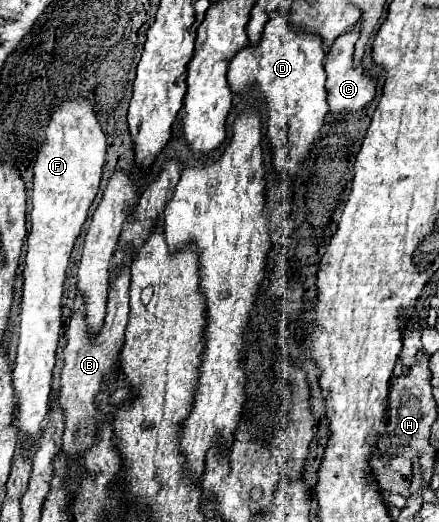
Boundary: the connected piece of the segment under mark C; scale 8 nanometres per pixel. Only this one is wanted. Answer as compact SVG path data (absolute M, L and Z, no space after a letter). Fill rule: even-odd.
M354 27L350 33L340 35L330 51L328 51L328 61L326 61L326 91L328 91L328 105L330 105L330 113L338 115L338 113L362 113L366 103L370 103L374 99L374 85L376 81L366 77L362 67L354 67L352 61L352 53L354 53L354 43L358 39L358 27Z

